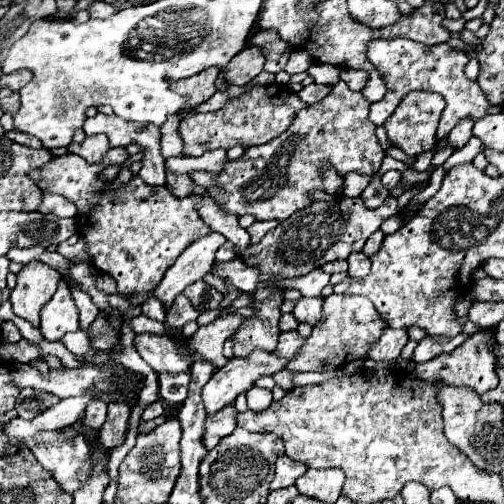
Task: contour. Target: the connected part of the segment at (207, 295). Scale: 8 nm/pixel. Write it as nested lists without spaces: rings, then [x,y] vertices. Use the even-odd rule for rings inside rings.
[[[202,280],[190,284],[182,294],[192,302],[192,306],[194,306],[198,312],[214,310],[214,308],[218,308],[220,302],[222,302],[222,294],[220,294],[216,288],[212,288],[212,286],[208,286],[206,282],[202,282]]]

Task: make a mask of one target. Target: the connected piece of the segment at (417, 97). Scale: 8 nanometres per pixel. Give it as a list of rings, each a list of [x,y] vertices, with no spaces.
[[[410,92],[402,98],[402,102],[398,104],[398,108],[394,110],[394,114],[384,122],[386,134],[388,134],[388,142],[390,146],[400,148],[404,154],[408,156],[418,156],[422,152],[428,150],[436,150],[436,128],[440,122],[440,114],[444,110],[444,98],[440,94],[434,92]]]

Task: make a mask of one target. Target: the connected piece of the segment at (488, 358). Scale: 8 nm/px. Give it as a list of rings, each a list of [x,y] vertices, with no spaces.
[[[496,328],[478,330],[462,346],[458,346],[458,350],[454,350],[446,356],[438,356],[438,360],[430,360],[430,364],[408,362],[406,372],[420,376],[420,378],[426,378],[426,380],[442,380],[444,384],[450,384],[450,386],[468,386],[468,388],[476,390],[478,394],[488,392],[490,388],[498,386],[498,376],[496,376],[496,360],[498,358],[490,348],[490,344],[496,342],[494,334],[496,334]]]

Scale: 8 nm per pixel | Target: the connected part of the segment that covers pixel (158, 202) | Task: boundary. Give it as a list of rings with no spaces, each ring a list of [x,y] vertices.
[[[112,148],[98,164],[88,164],[82,156],[64,154],[28,174],[42,192],[60,194],[76,204],[78,232],[86,240],[86,252],[100,272],[116,280],[122,296],[152,292],[174,260],[194,240],[211,232],[194,208],[198,198],[178,200],[166,188],[148,186],[140,176],[128,184],[98,178],[104,168],[122,166],[128,156],[126,148]]]

